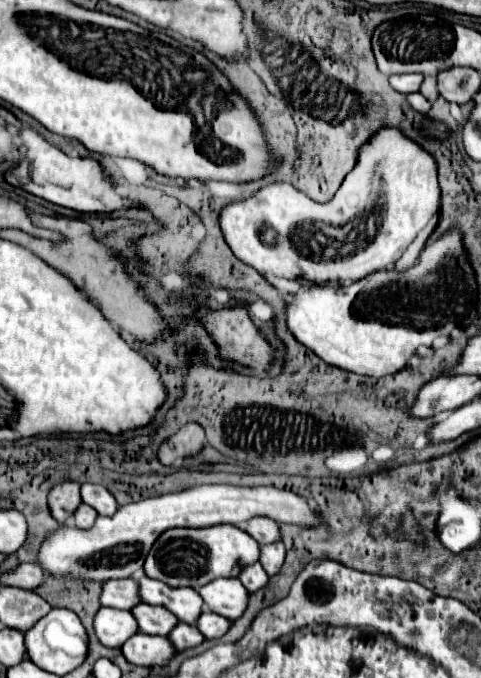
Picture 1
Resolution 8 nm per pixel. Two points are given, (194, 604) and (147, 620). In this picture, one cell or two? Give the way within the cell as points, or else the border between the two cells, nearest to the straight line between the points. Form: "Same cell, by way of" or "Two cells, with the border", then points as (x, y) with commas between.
Two cells, with the border (141, 602), (147, 603), (148, 605), (165, 607), (166, 609), (168, 609), (168, 611), (170, 611), (170, 613), (173, 613), (178, 618), (179, 622)

